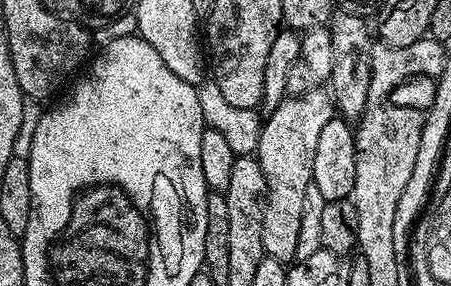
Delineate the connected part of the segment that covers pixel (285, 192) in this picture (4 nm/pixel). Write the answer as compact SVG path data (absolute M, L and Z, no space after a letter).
M311 89L301 97L285 96L284 102L263 118L261 138L254 152L262 167L262 175L266 175L262 227L264 255L285 263L296 261L298 230L302 227L302 202L306 200L306 187L312 185L314 150L322 127L326 127L334 116L333 102L322 89Z

